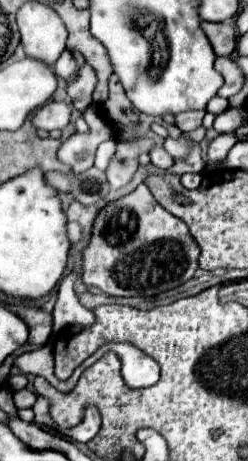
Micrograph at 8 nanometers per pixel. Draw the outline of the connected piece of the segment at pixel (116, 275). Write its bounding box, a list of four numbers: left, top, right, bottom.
[82,184,200,296]

